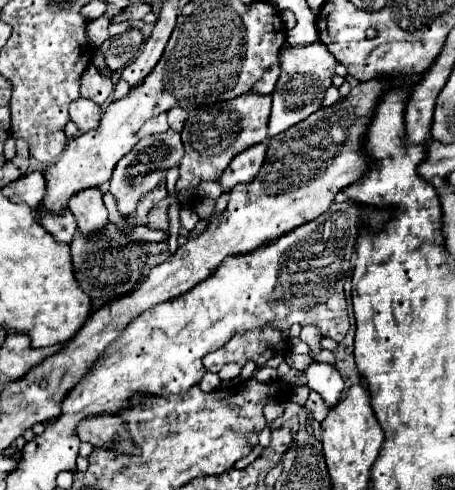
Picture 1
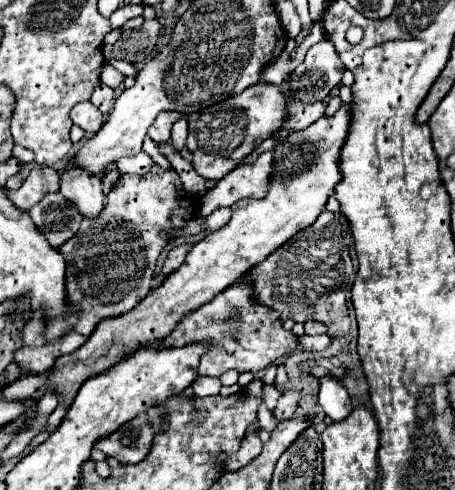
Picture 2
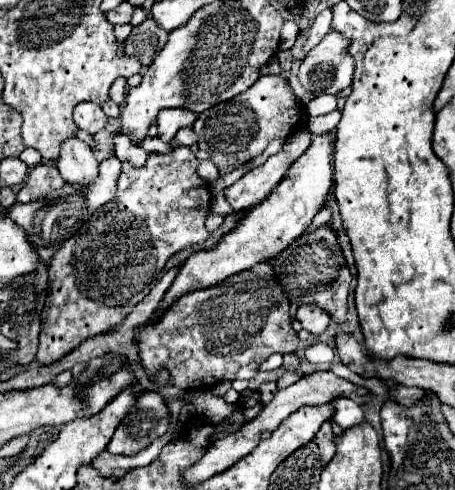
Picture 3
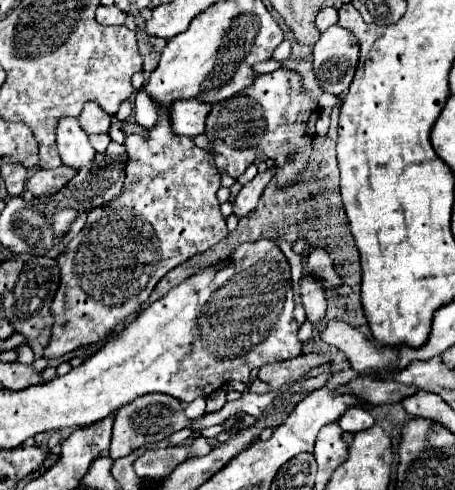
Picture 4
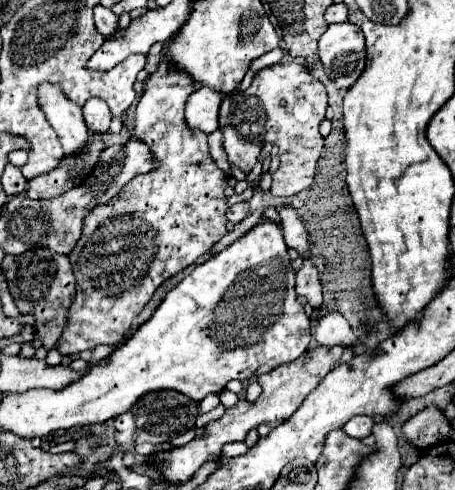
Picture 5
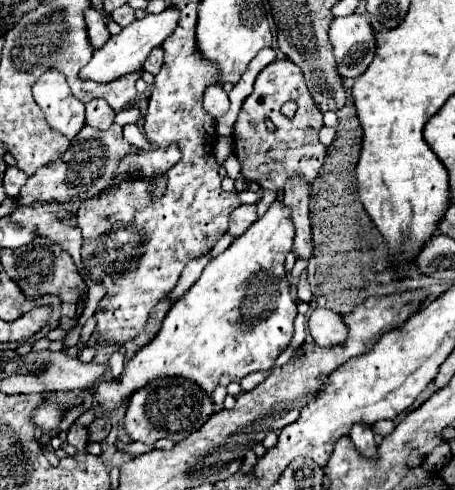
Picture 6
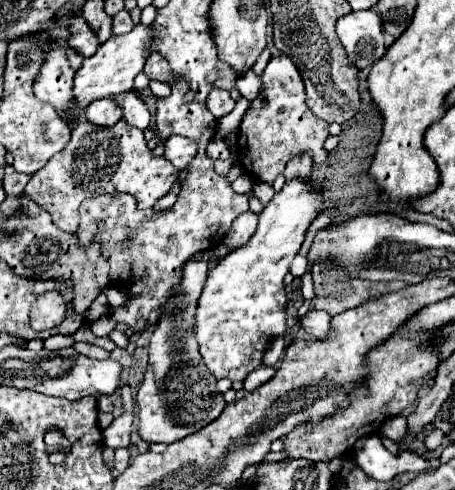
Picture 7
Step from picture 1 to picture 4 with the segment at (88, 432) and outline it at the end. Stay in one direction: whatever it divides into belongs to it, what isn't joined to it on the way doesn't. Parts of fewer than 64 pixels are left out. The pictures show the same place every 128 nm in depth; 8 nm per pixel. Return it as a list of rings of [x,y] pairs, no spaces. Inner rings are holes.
[[[146,394],[134,400],[132,404],[120,408],[114,418],[114,428],[112,428],[112,444],[110,444],[110,458],[118,460],[122,456],[128,456],[130,452],[138,450],[144,444],[150,442],[160,442],[168,438],[170,434],[192,426],[194,420],[184,416],[182,402],[168,396],[168,394]]]

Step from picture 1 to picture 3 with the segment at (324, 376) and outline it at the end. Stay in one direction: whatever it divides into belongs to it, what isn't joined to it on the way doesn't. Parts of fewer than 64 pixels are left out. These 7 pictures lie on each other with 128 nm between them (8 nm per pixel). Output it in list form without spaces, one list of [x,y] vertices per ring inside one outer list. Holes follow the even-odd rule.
[[[338,398],[332,402],[336,412],[334,412],[334,422],[338,426],[342,426],[344,430],[356,426],[356,424],[362,424],[366,418],[364,418],[364,412],[362,408],[354,402],[354,400],[348,400],[348,398]]]

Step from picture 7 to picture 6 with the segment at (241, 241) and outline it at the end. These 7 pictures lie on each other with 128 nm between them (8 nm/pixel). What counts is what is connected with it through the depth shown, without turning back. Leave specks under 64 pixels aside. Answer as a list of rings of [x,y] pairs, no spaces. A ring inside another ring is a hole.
[[[252,204],[252,206],[240,206],[240,208],[236,208],[236,210],[230,214],[228,234],[232,234],[234,238],[238,238],[238,236],[242,236],[242,234],[246,232],[246,228],[252,226],[256,220],[258,220],[256,204]]]

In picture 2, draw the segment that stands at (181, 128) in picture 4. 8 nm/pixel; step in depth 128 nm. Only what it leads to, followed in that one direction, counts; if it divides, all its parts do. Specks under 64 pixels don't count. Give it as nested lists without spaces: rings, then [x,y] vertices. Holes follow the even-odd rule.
[[[162,112],[162,114],[158,114],[158,118],[154,120],[154,124],[152,124],[150,130],[148,130],[148,136],[150,136],[156,144],[168,142],[168,140],[170,140],[172,124],[178,122],[180,118],[184,118],[184,114],[178,114],[178,112]]]

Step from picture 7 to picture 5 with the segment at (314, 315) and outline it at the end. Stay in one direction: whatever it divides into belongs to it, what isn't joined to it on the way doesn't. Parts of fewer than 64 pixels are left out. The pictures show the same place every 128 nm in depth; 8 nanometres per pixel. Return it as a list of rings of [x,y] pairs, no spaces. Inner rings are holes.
[[[326,312],[324,316],[320,316],[314,338],[322,346],[358,346],[358,338],[340,312]]]

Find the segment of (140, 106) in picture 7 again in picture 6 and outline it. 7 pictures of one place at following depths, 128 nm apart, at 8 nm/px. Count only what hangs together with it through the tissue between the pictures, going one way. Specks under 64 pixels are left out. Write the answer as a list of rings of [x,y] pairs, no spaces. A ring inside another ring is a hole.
[[[128,106],[116,114],[114,122],[120,126],[126,126],[126,124],[136,124],[140,118],[142,118],[142,114],[140,114],[138,106]]]

